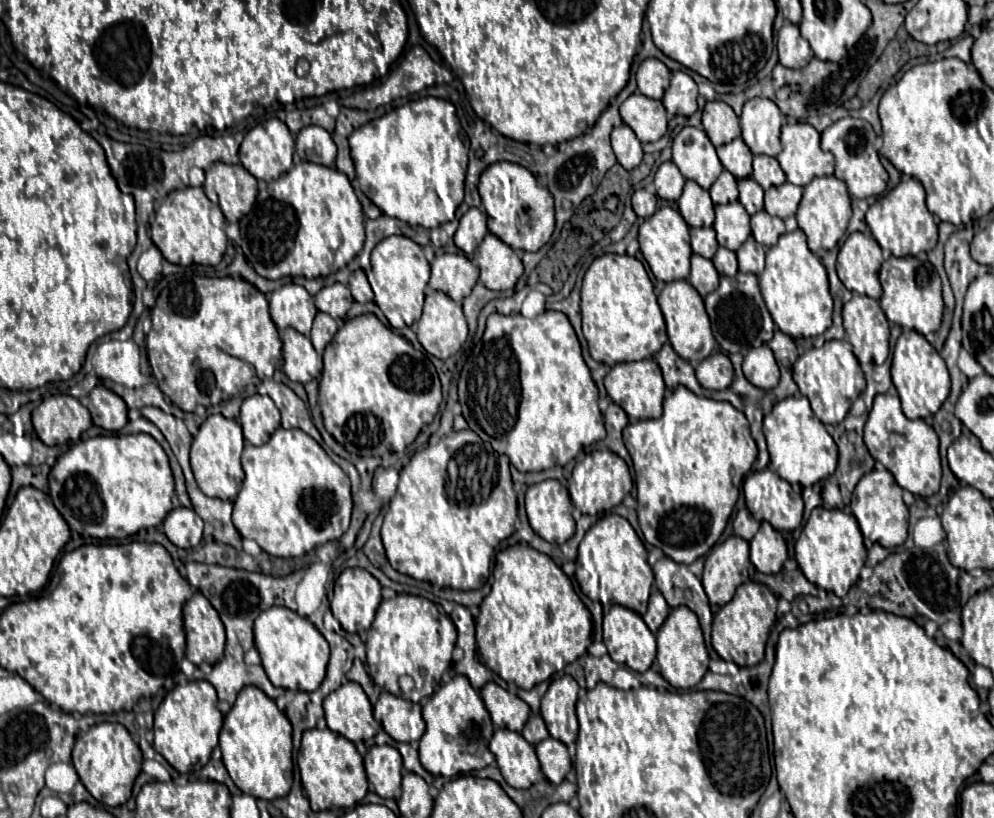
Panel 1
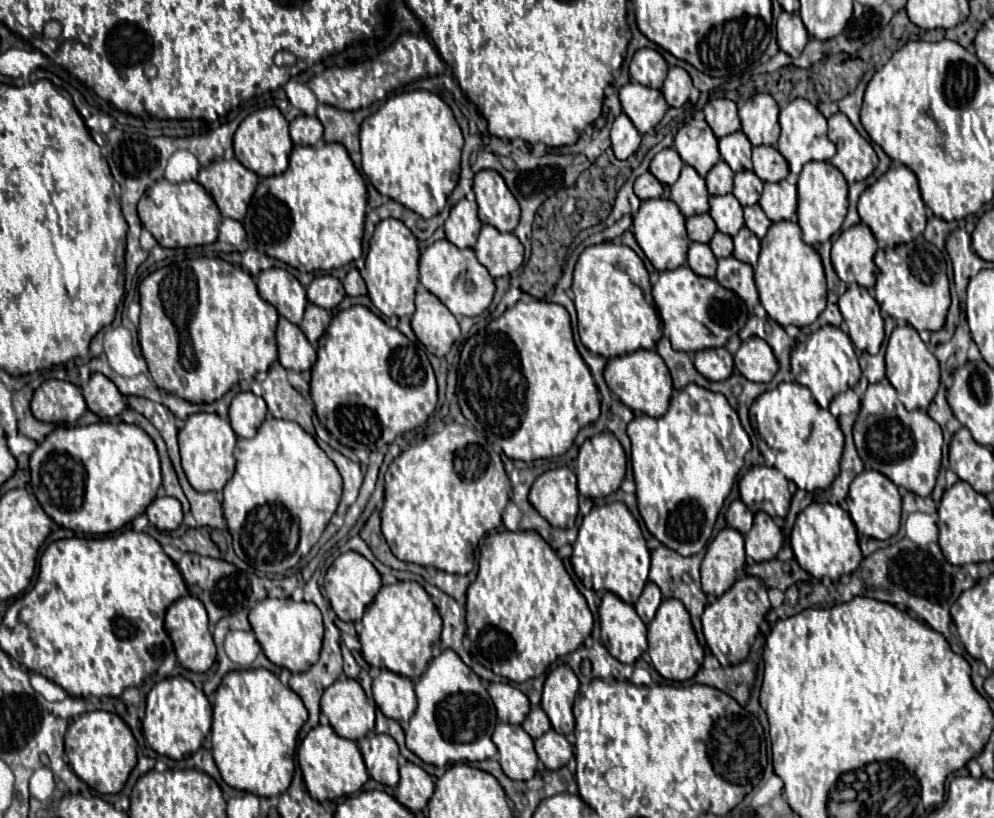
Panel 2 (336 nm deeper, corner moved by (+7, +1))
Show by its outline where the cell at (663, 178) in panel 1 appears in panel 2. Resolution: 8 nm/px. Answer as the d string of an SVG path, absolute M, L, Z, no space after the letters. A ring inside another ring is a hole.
M663 149L651 159L651 173L663 183L673 185L679 179L679 173L683 169L683 161L675 149Z

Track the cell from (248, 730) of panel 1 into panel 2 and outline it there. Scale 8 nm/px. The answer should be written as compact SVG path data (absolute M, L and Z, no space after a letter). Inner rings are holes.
M267 669L231 671L223 677L213 705L213 759L223 781L257 797L285 793L295 771L297 733L307 721L301 699Z

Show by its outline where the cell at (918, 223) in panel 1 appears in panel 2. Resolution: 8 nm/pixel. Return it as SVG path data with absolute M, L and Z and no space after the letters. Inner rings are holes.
M891 165L887 173L883 173L871 187L863 191L859 197L859 217L869 225L877 243L881 247L895 247L913 241L925 231L925 203L919 193L917 177L905 165Z

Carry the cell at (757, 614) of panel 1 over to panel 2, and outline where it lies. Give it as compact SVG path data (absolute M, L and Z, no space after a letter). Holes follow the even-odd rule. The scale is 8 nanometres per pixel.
M757 577L739 579L725 595L705 607L701 615L703 635L707 647L721 661L721 665L737 665L747 659L749 649L759 633L759 625L770 609L767 588L763 587L763 581Z

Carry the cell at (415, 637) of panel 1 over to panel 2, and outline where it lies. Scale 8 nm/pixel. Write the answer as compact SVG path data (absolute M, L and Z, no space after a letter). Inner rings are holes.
M399 581L379 589L363 615L361 653L371 667L389 669L397 675L419 679L433 659L433 641L441 637L441 617L427 591L415 581Z

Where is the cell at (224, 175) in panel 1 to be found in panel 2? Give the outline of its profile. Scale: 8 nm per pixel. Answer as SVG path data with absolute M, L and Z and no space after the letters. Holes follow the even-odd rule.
M237 159L213 161L201 169L199 183L211 193L223 217L241 221L257 187L257 175Z

